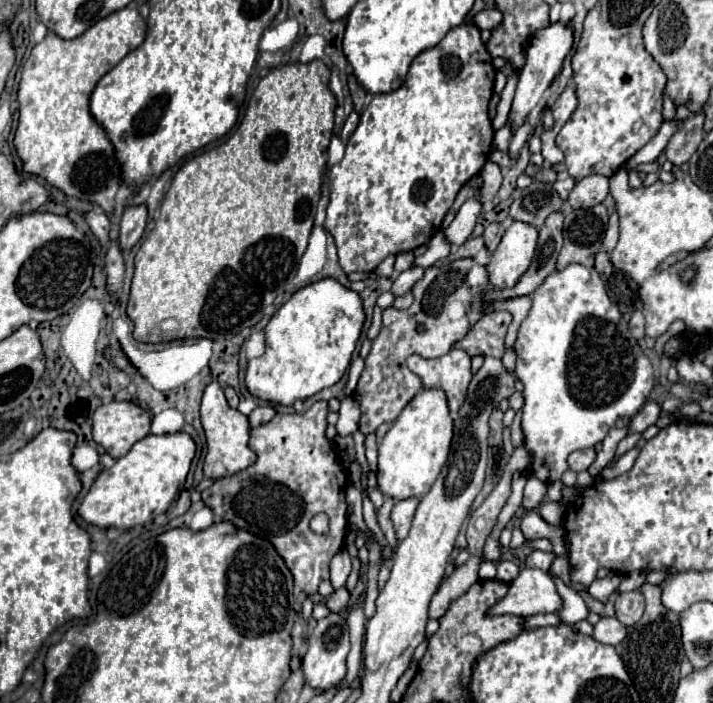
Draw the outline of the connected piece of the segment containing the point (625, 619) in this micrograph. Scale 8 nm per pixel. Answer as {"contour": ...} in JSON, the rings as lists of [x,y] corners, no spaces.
{"contour":[[[638,591],[620,593],[616,597],[616,617],[624,625],[634,625],[644,613],[644,597]]]}

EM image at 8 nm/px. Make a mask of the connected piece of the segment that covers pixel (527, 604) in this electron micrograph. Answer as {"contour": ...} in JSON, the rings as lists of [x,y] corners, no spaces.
{"contour":[[[522,569],[508,585],[506,597],[488,609],[488,615],[530,617],[536,613],[554,613],[562,605],[556,585],[548,573],[540,569]]]}

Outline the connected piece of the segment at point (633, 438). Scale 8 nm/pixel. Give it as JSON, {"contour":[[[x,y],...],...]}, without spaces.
{"contour":[[[634,433],[634,435],[628,435],[628,437],[624,437],[624,439],[618,443],[616,455],[614,455],[614,459],[610,461],[610,465],[612,465],[612,463],[616,463],[620,455],[624,455],[624,453],[626,453],[626,451],[630,451],[630,449],[634,449],[634,447],[636,447],[636,443],[638,443],[640,439],[642,439],[642,433]]]}

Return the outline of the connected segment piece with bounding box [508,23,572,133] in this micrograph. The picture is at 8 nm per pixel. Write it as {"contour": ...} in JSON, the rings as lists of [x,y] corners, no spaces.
{"contour":[[[554,23],[548,29],[540,29],[540,33],[532,35],[532,41],[528,43],[528,49],[526,49],[526,65],[520,73],[516,97],[512,101],[512,109],[510,109],[510,115],[508,115],[508,119],[512,123],[512,133],[528,119],[530,111],[540,103],[544,91],[550,87],[550,83],[560,73],[562,61],[564,61],[566,53],[570,51],[570,47],[572,47],[572,29],[570,29],[570,25]]]}

